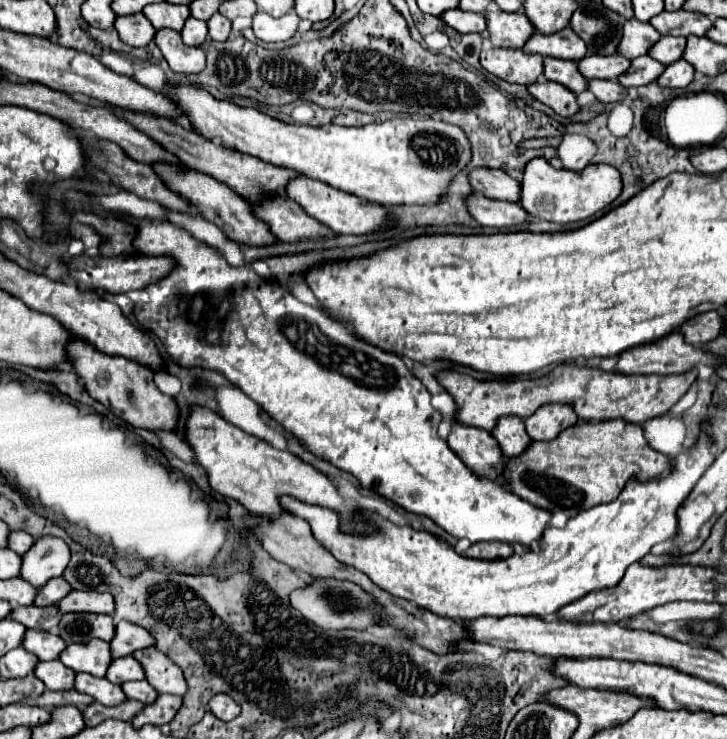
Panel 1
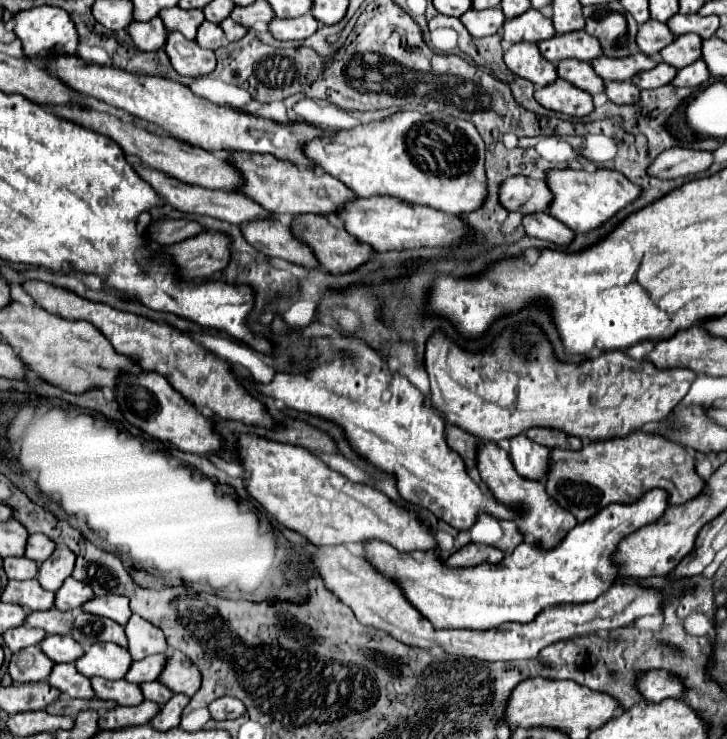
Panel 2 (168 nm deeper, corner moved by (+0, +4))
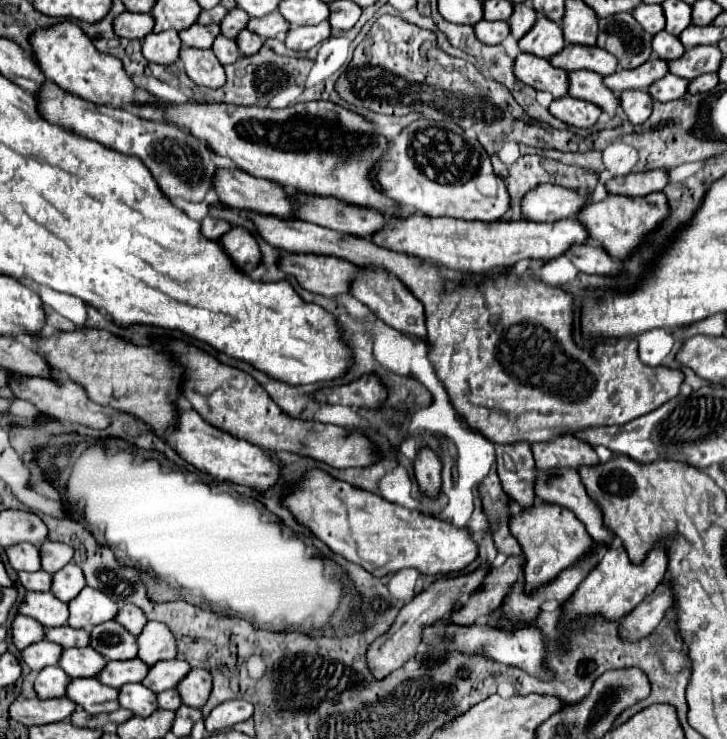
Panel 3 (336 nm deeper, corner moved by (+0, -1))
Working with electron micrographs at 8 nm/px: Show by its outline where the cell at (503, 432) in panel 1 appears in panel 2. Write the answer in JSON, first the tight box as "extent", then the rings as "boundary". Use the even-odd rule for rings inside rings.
{"extent":[511,434,551,480],"boundary":[[[525,434],[519,438],[511,438],[511,462],[517,470],[527,480],[543,480],[549,472],[551,464],[551,450],[545,446],[539,446],[531,442]]]}

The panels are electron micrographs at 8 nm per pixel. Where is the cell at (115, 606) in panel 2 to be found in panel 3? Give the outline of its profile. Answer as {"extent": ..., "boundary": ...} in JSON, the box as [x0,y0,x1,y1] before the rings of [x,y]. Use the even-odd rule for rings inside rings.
{"extent":[113,605,147,635],"boundary":[[[123,605],[119,615],[115,615],[113,621],[121,623],[131,635],[139,635],[143,625],[147,623],[147,617],[143,615],[143,611],[137,605]]]}

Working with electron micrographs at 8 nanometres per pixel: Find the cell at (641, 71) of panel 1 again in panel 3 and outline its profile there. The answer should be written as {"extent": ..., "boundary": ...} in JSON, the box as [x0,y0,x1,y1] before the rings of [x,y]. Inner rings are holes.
{"extent":[649,73,689,101],"boundary":[[[667,73],[663,79],[655,81],[655,83],[649,87],[649,95],[651,95],[655,101],[679,99],[679,97],[683,97],[683,93],[687,91],[687,85],[689,85],[687,79],[679,79],[677,75]]]}

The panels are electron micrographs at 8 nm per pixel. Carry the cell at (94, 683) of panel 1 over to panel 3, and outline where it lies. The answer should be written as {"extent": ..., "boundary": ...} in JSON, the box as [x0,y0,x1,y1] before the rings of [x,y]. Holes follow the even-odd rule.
{"extent":[119,683,157,717],"boundary":[[[127,683],[119,689],[119,705],[139,717],[147,717],[157,709],[157,699],[155,693],[141,683]]]}

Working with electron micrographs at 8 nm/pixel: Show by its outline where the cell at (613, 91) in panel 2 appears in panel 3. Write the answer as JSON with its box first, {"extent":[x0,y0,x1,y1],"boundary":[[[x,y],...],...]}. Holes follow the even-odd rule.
{"extent":[619,89,653,125],"boundary":[[[631,89],[631,91],[623,91],[619,95],[619,105],[633,125],[641,125],[651,115],[653,99],[647,91]]]}

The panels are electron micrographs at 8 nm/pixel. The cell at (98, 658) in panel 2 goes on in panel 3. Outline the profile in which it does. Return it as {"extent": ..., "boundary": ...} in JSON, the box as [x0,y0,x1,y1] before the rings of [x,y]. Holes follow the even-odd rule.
{"extent":[95,657,149,687],"boundary":[[[139,657],[127,659],[127,661],[107,661],[107,667],[95,675],[99,683],[109,685],[109,687],[121,687],[125,683],[139,683],[145,679],[149,671],[149,665],[145,665]]]}

